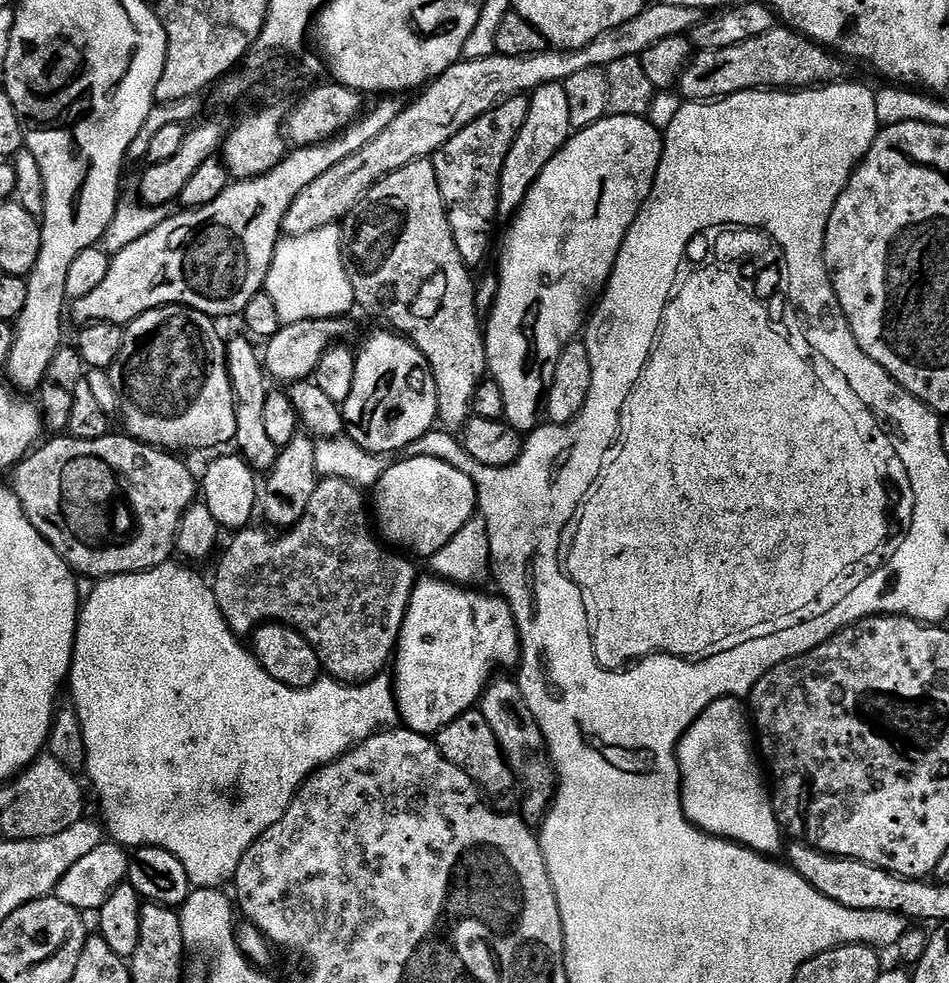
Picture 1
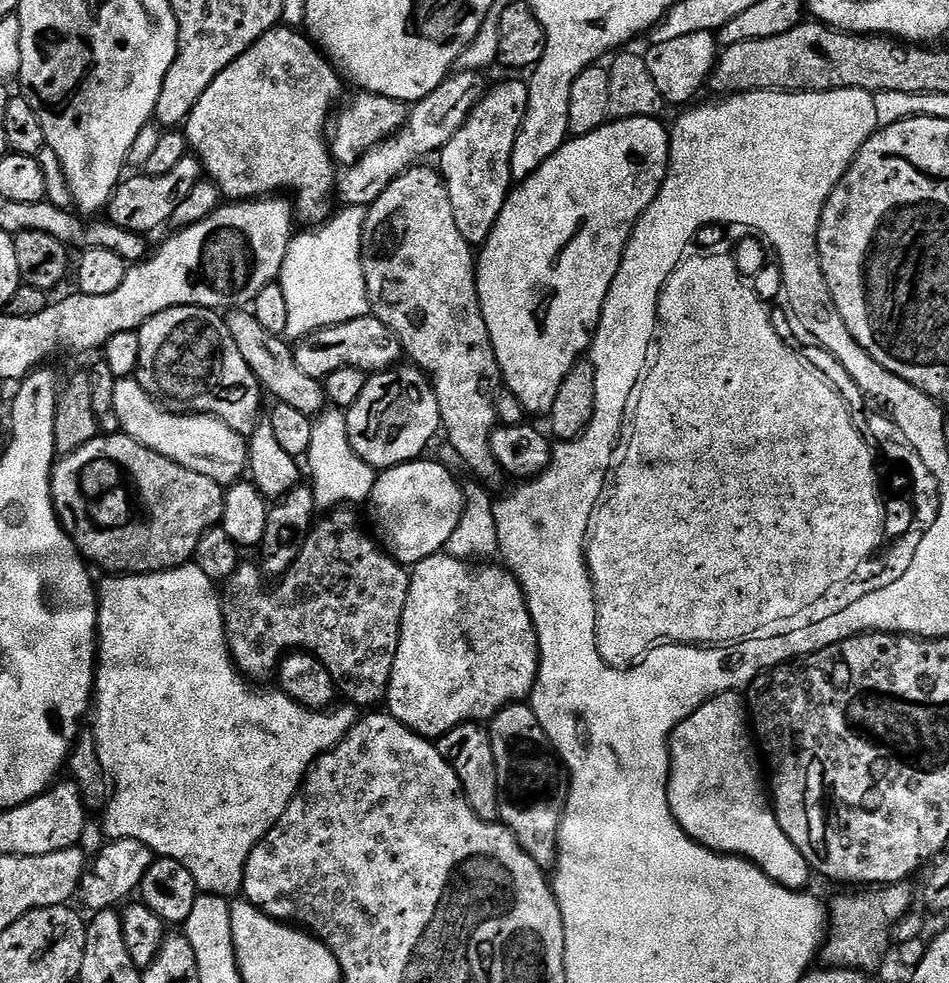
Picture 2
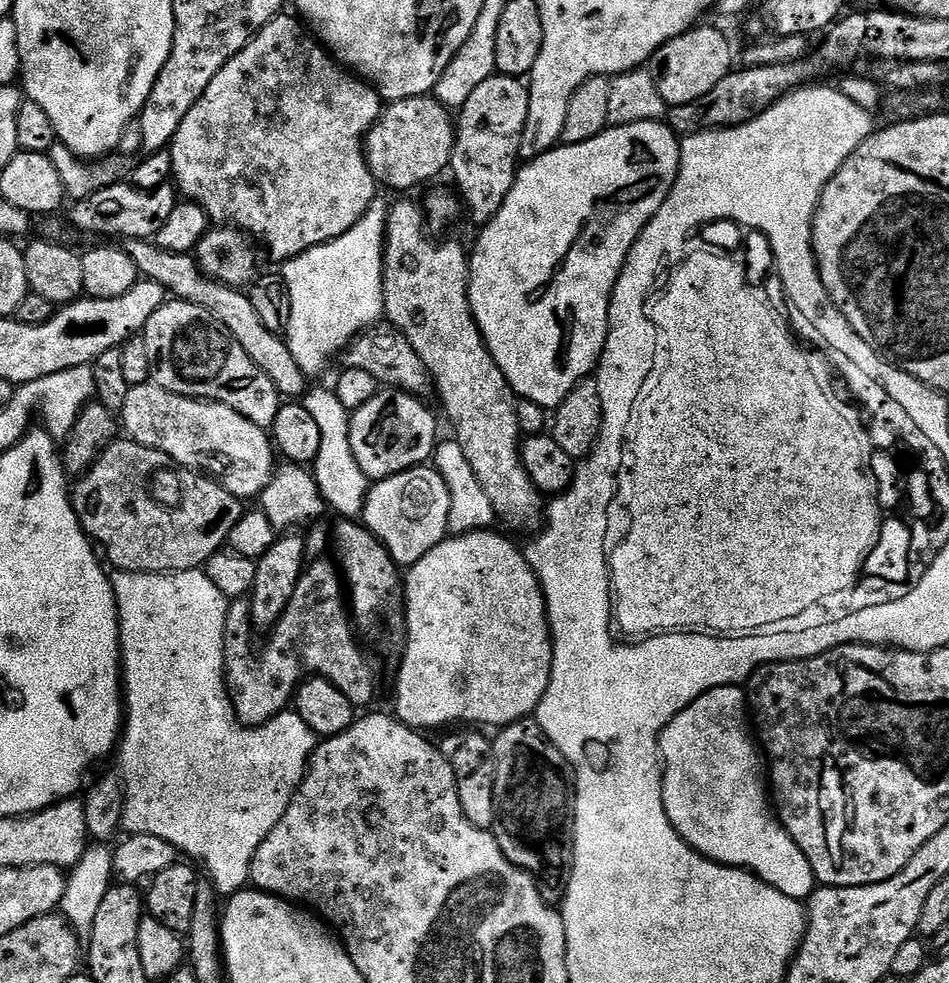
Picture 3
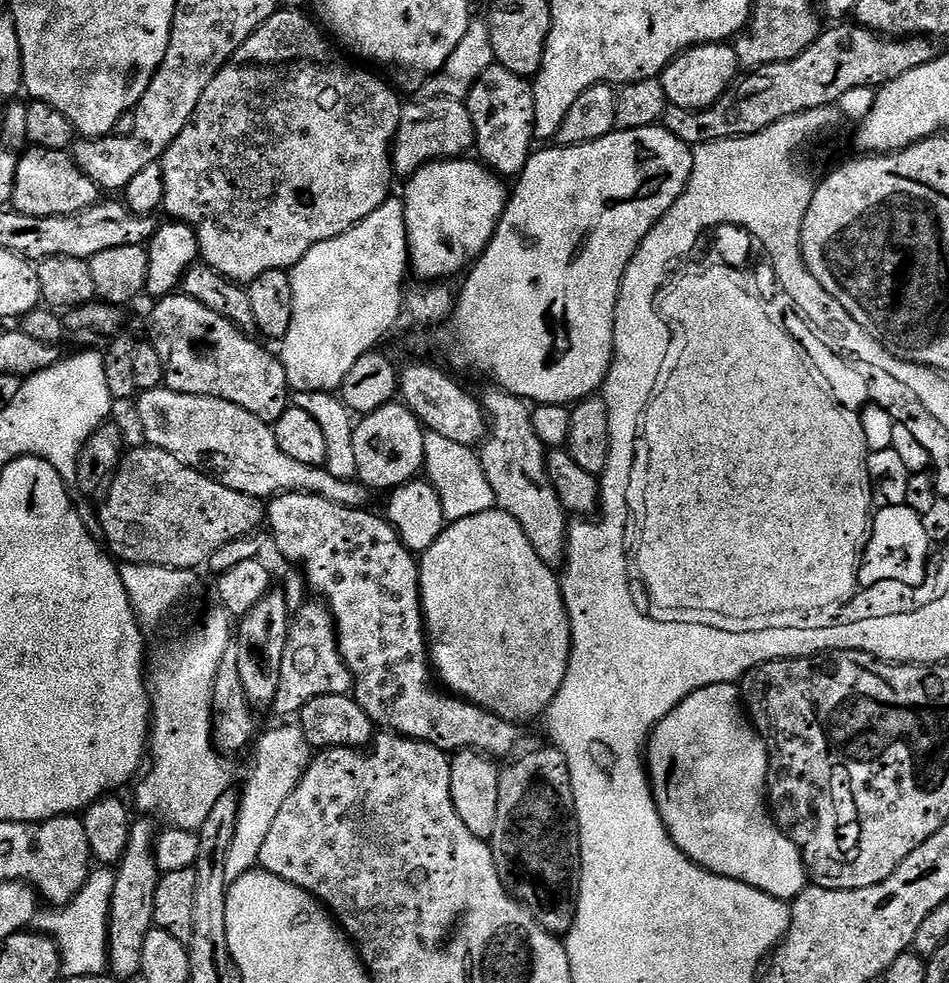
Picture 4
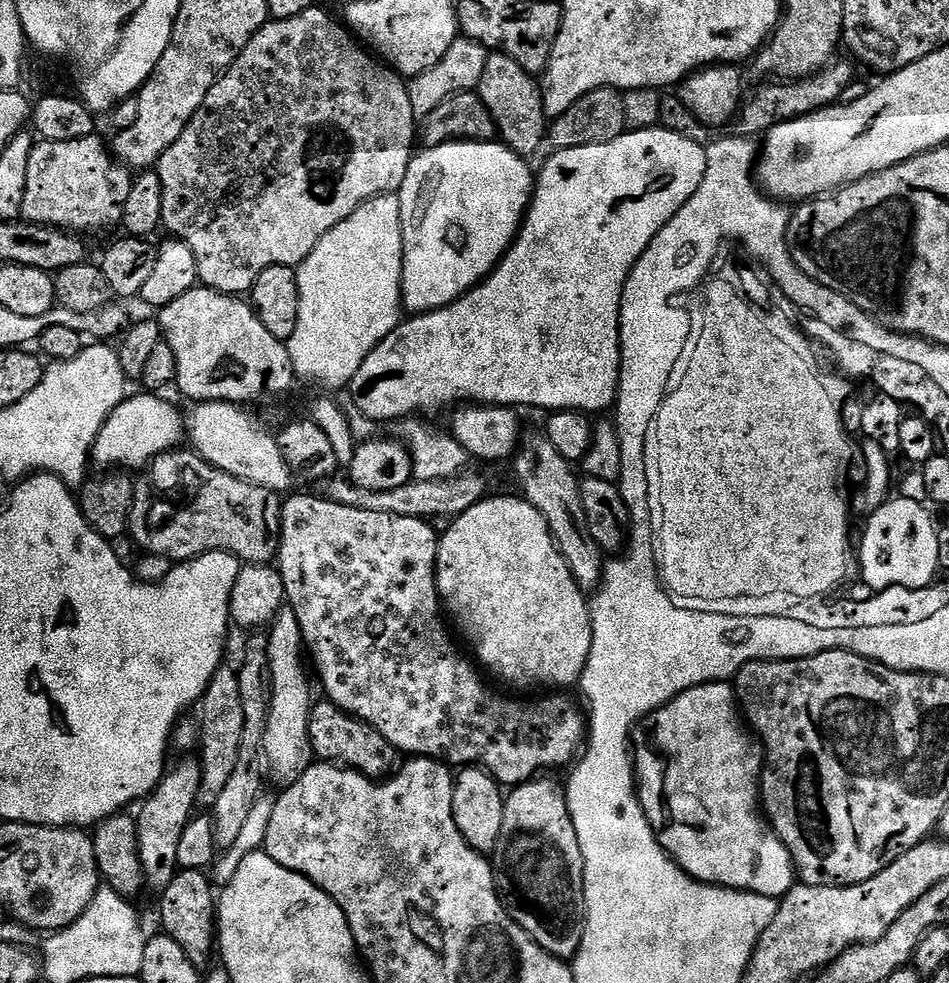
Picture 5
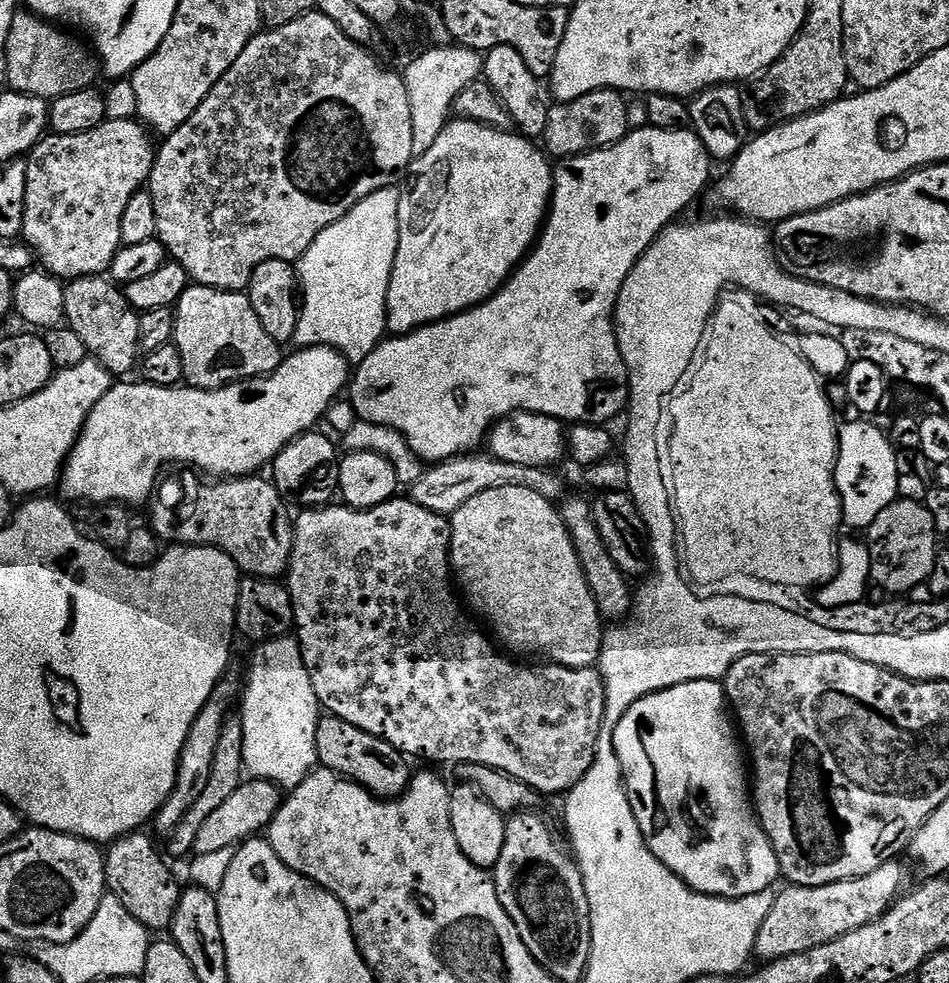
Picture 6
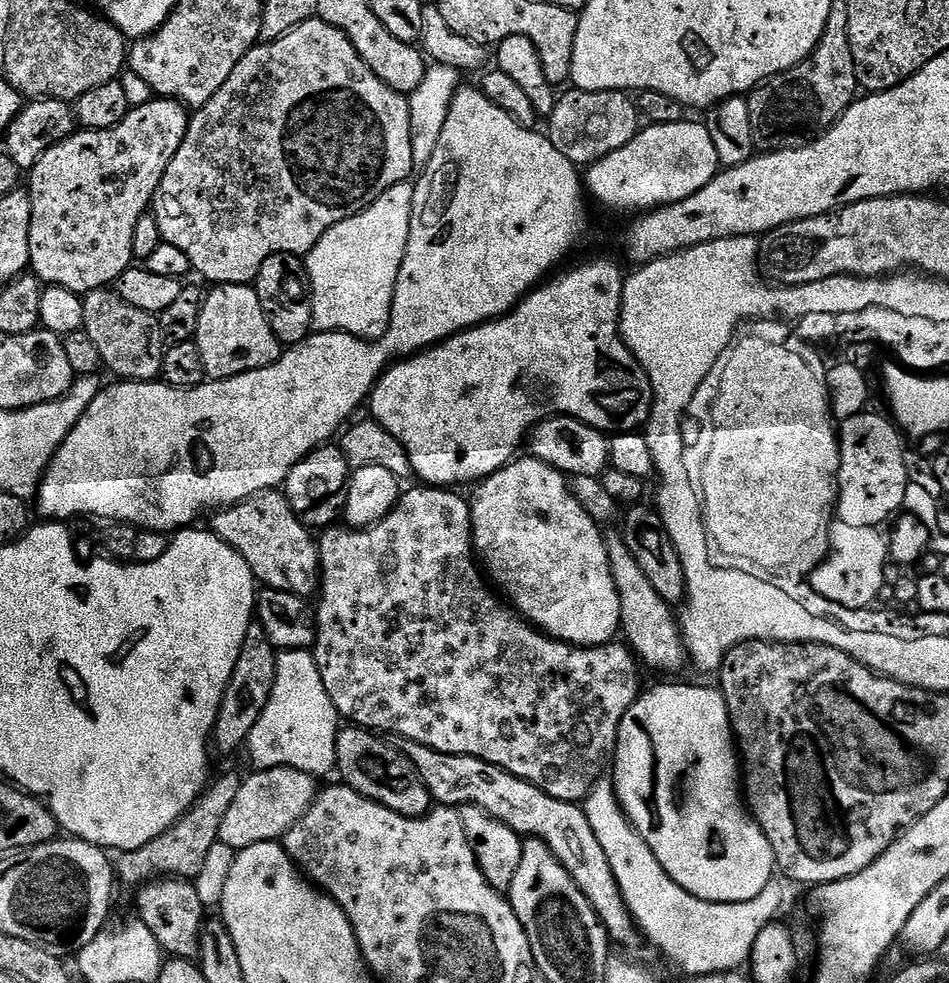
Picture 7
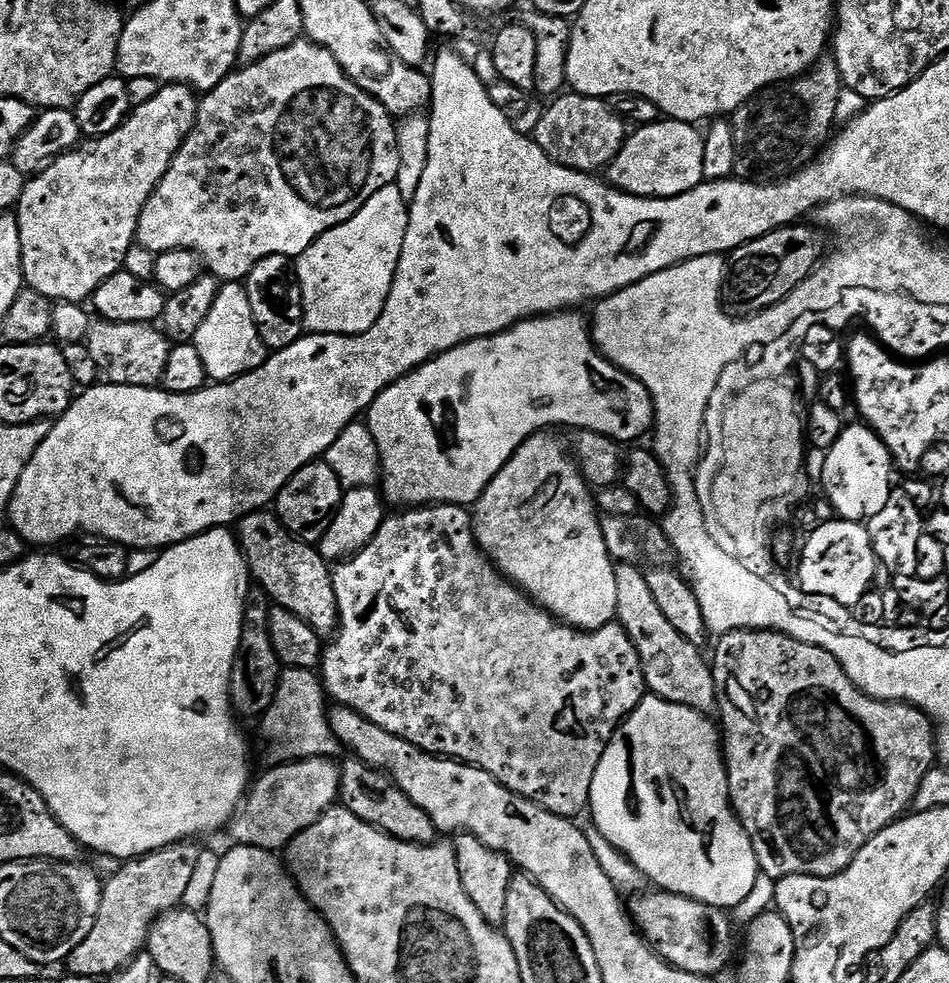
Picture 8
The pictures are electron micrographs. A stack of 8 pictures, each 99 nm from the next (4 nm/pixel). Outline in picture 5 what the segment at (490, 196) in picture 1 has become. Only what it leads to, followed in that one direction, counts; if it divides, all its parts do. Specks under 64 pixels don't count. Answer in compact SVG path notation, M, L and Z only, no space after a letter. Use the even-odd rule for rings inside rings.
M492 54L486 62L486 70L482 70L478 93L496 123L499 139L518 155L532 158L539 150L540 143L545 143L546 129L550 123L549 117L544 115L544 93L537 77L522 70L514 58Z

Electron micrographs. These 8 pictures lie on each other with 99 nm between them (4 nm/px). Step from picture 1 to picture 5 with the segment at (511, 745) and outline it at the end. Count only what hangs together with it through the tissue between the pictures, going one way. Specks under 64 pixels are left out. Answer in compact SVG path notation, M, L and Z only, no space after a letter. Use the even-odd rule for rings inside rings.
M533 778L527 784L517 784L507 793L502 814L502 834L498 846L490 853L492 875L496 877L496 893L513 920L543 952L565 962L571 961L580 949L584 933L582 889L584 863L578 836L570 818L568 798L563 783L556 780Z

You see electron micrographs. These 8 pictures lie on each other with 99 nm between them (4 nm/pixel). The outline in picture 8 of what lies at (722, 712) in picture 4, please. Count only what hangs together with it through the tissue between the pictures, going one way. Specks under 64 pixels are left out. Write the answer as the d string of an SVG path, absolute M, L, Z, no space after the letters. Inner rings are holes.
M645 695L644 701L628 716L628 719L617 728L606 746L606 754L602 754L602 762L598 762L598 770L594 770L594 782L590 786L590 813L596 828L645 876L653 880L657 889L673 892L675 896L685 896L708 904L712 908L733 910L756 888L756 879L761 879L762 873L756 860L754 846L747 836L746 830L732 807L731 794L728 793L728 774L725 764L722 736L717 725L711 724L709 717L702 712L696 712L681 704L663 700L661 696Z

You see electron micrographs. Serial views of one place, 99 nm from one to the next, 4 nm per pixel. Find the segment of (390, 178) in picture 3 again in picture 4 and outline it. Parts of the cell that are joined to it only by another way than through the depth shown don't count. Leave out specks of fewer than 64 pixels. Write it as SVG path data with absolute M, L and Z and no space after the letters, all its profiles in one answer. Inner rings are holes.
M457 98L421 99L403 108L397 117L392 143L393 173L401 178L412 176L422 165L436 160L459 159L475 149L476 131L467 105Z

